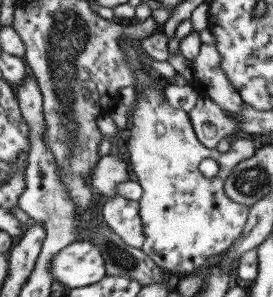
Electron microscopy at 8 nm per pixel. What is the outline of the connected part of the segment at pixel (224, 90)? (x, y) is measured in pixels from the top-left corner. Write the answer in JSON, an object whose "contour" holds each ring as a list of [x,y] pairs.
{"contour":[[[201,44],[190,64],[194,72],[191,87],[198,98],[209,98],[227,116],[240,114],[244,102],[225,78],[217,49],[211,44]]]}

